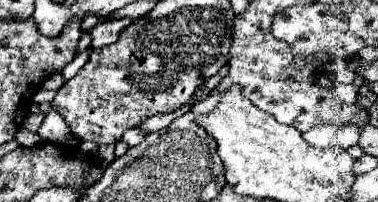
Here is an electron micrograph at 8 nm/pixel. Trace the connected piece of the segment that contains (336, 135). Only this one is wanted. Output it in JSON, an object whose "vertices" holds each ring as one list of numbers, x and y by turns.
{"vertices":[[320,124,312,126,308,132,302,132,302,138,312,144,314,148,350,148,358,142,360,126,346,124,346,126,332,126]]}

